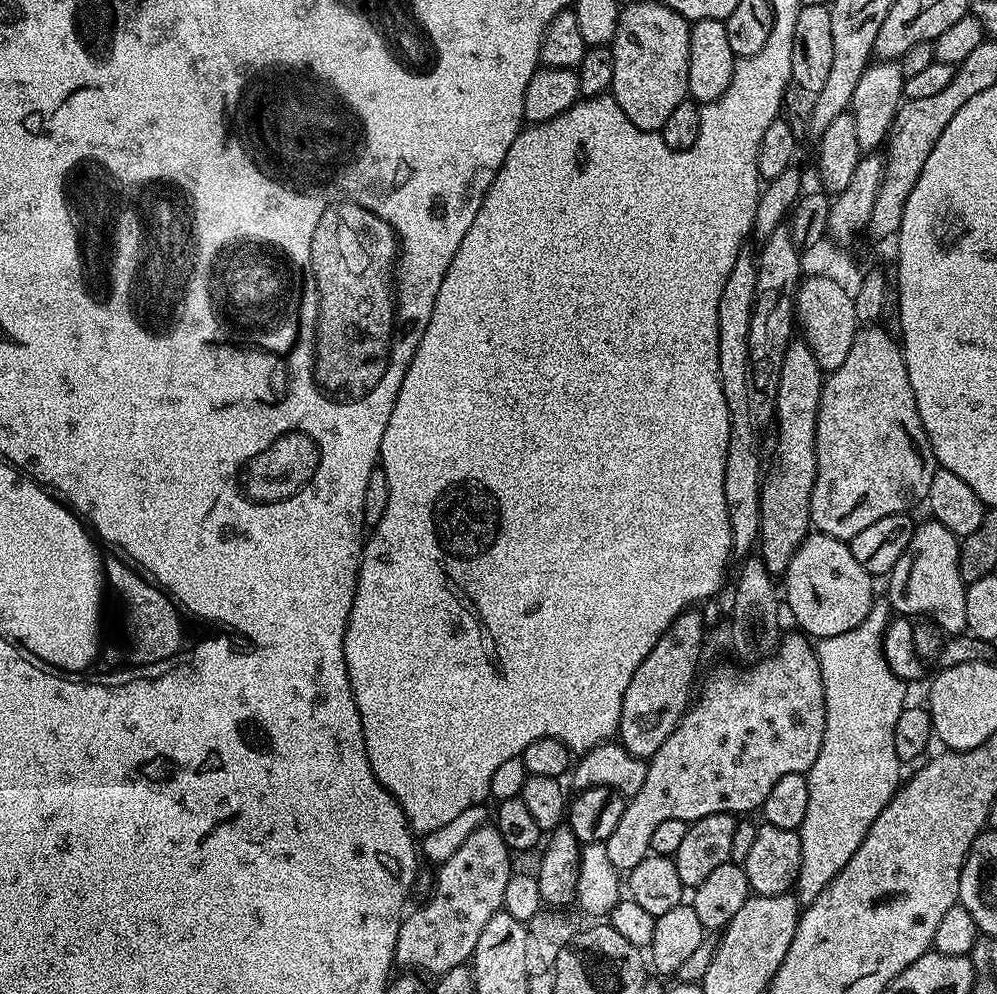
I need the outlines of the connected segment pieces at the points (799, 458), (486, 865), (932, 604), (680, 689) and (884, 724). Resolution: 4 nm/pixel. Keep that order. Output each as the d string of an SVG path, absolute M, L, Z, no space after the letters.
M802 338L793 339L782 358L782 370L776 387L774 421L776 420L776 465L772 477L760 485L760 539L758 555L774 578L783 577L790 558L810 535L812 515L810 494L818 474L816 453L816 419L825 373L820 371L818 358Z
M485 822L444 864L439 865L436 876L436 889L432 897L421 908L416 908L401 919L396 943L396 964L404 970L415 970L417 973L432 972L433 977L438 977L444 972L449 972L454 966L468 964L472 958L472 951L478 946L478 937L481 936L486 922L504 907L506 882L514 874L512 868L513 853L502 842L502 834L498 834L495 823Z
M936 520L916 524L910 546L898 558L888 580L887 603L893 613L904 618L927 618L946 634L966 629L965 582L960 577L960 540Z
M688 609L667 628L655 643L654 650L634 672L623 695L618 738L630 754L640 759L651 759L689 707L692 698L690 690L704 646L704 620L696 611Z
M876 602L873 603L870 614L866 614L866 618L862 622L858 622L858 626L854 626L854 630L846 630L846 634L825 636L817 639L814 644L818 666L822 670L826 718L824 719L824 737L822 738L822 746L818 750L818 758L814 758L814 766L808 769L806 773L808 785L810 786L810 806L806 806L806 818L802 822L800 829L798 829L800 841L802 842L802 866L800 867L800 873L794 885L794 892L801 905L804 906L812 904L814 898L818 898L818 894L822 894L822 890L826 890L828 883L840 873L842 866L846 866L846 862L850 862L854 850L858 850L858 846L862 846L862 838L866 838L870 826L874 826L874 818L878 818L881 810L891 802L893 794L895 794L896 789L902 783L902 775L900 776L902 762L897 758L896 751L894 750L894 726L898 726L898 714L902 714L902 710L906 707L906 700L904 700L904 688L906 688L906 684L905 681L899 680L893 674L884 657L883 635L889 623L889 605L884 602L881 602L881 604L880 602Z

